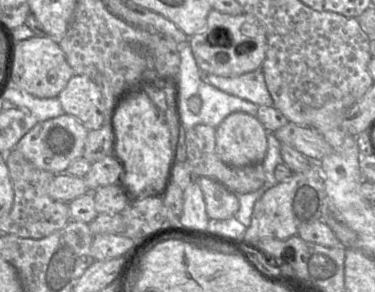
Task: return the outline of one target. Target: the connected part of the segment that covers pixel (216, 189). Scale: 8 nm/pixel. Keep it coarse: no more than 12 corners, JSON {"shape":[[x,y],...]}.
{"shape":[[197,177],[209,219],[238,211],[234,192],[208,177]]}

